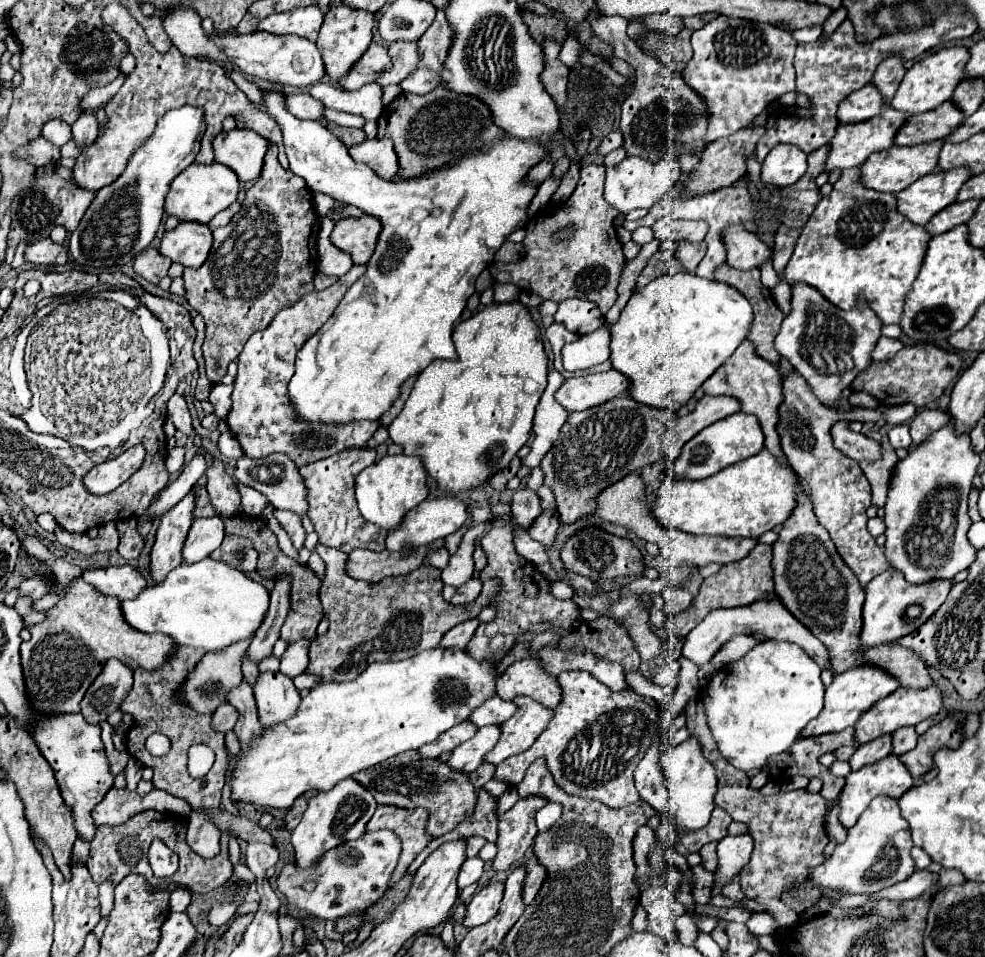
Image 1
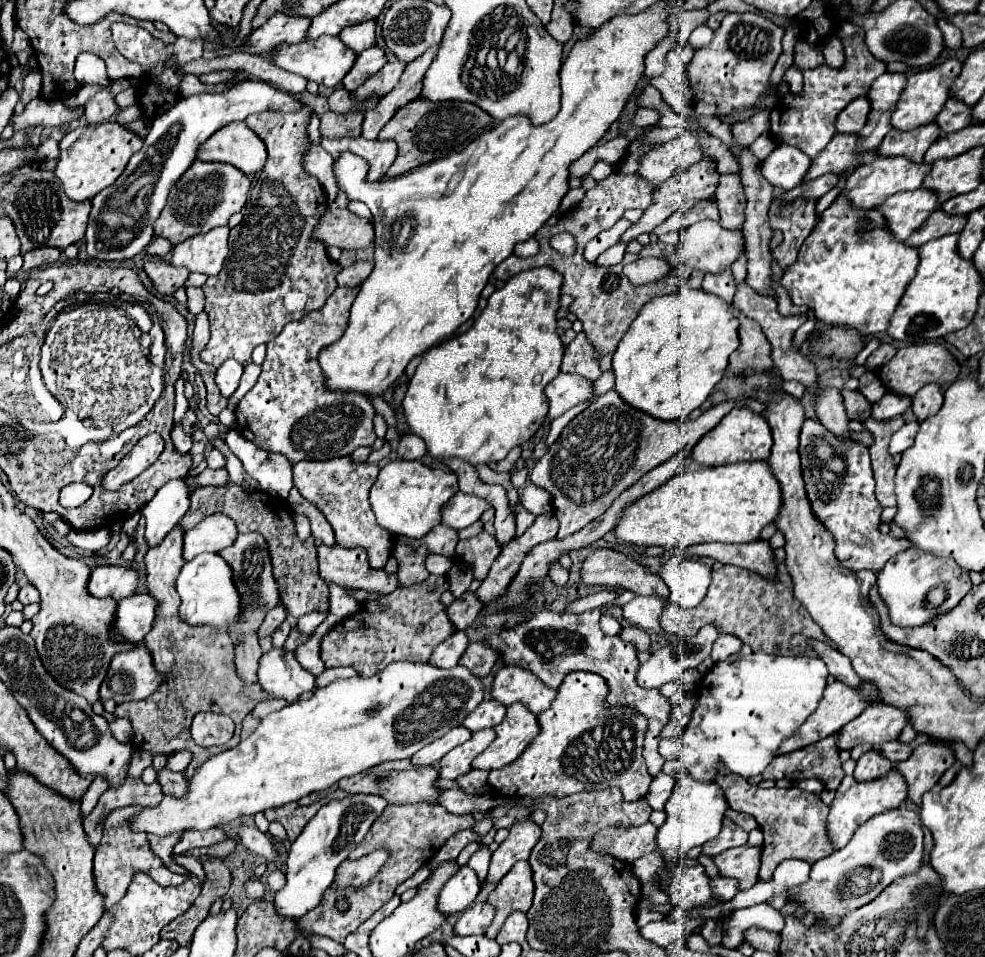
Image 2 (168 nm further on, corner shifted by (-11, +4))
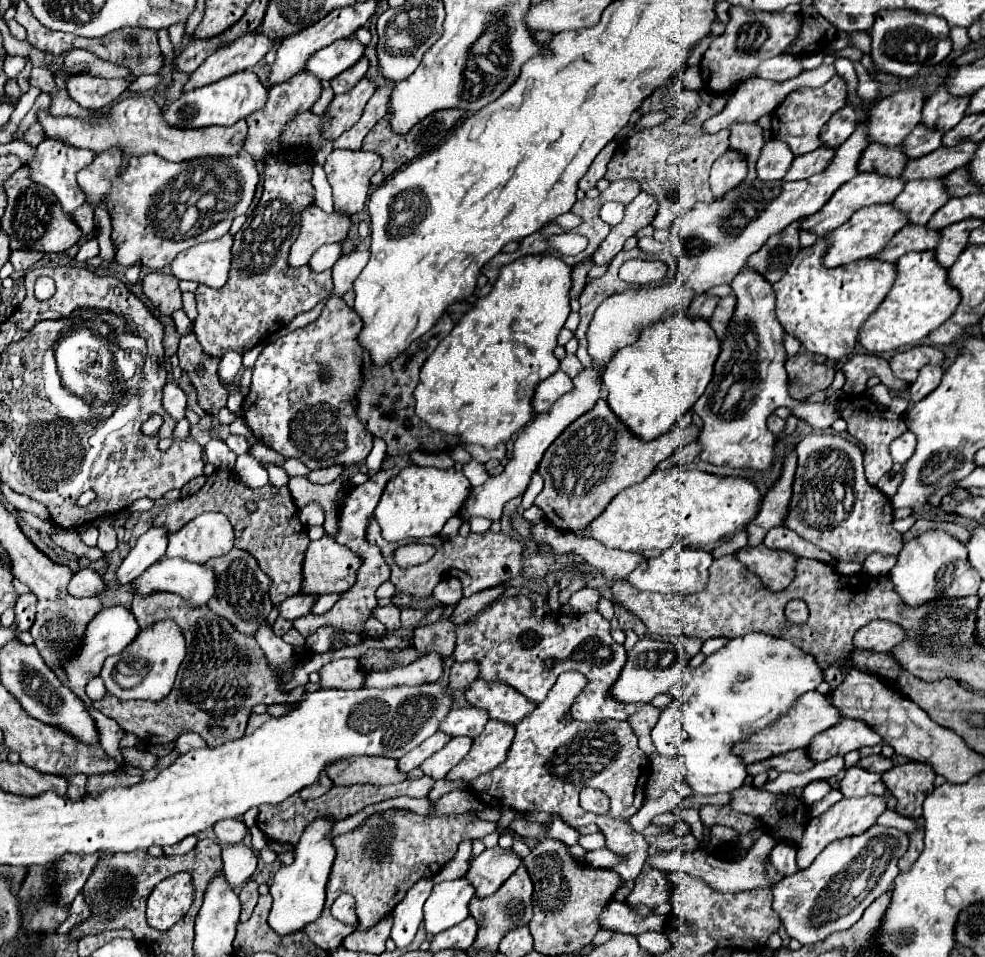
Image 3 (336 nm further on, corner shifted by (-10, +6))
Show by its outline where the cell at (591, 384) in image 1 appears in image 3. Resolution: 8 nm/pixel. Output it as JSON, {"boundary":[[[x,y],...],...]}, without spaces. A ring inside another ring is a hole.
{"boundary":[[[556,371],[554,375],[550,375],[548,379],[544,379],[532,397],[532,407],[536,413],[548,413],[554,405],[554,401],[558,401],[558,397],[570,393],[572,389],[572,379],[564,373],[564,371]]]}

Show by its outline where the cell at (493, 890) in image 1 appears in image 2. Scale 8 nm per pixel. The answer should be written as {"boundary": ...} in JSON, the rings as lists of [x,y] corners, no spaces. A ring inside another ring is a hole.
{"boundary":[[[475,903],[463,911],[463,915],[453,927],[453,933],[459,937],[483,935],[491,923],[491,915],[495,915],[495,909],[489,903]]]}

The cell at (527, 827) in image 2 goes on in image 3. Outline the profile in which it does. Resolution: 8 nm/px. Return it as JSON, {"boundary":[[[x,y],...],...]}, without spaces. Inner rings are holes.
{"boundary":[[[492,847],[472,861],[466,879],[474,885],[478,897],[486,897],[492,895],[518,869],[520,863],[520,855],[512,849]]]}

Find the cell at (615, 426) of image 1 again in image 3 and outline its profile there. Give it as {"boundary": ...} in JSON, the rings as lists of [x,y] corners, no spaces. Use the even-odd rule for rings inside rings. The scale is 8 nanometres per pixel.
{"boundary":[[[598,399],[590,413],[572,421],[572,425],[568,425],[546,449],[538,467],[538,473],[544,479],[544,489],[534,503],[556,529],[582,531],[620,491],[646,481],[660,461],[670,457],[678,447],[696,441],[700,431],[702,429],[696,425],[688,425],[686,429],[674,425],[654,441],[634,439],[634,433],[630,433],[630,429],[614,417],[614,411],[608,409],[606,399]]]}

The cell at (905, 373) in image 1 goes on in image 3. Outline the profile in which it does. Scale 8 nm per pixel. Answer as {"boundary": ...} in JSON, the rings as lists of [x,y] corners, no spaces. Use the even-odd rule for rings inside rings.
{"boundary":[[[914,345],[912,349],[894,353],[894,357],[888,361],[894,377],[908,381],[910,385],[916,381],[920,367],[924,365],[944,365],[946,355],[932,345]]]}

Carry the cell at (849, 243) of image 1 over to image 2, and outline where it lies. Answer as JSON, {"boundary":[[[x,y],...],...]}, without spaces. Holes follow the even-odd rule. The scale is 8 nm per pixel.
{"boundary":[[[839,197],[823,213],[813,233],[803,241],[797,261],[783,273],[779,285],[787,289],[793,305],[807,305],[813,311],[817,321],[815,327],[819,327],[819,331],[827,331],[829,327],[845,327],[855,329],[863,337],[869,337],[887,329],[897,301],[903,295],[903,289],[915,277],[919,265],[917,259],[917,249],[909,249],[905,243],[891,237],[885,227],[885,219],[879,215],[877,209],[857,211],[845,197]]]}

